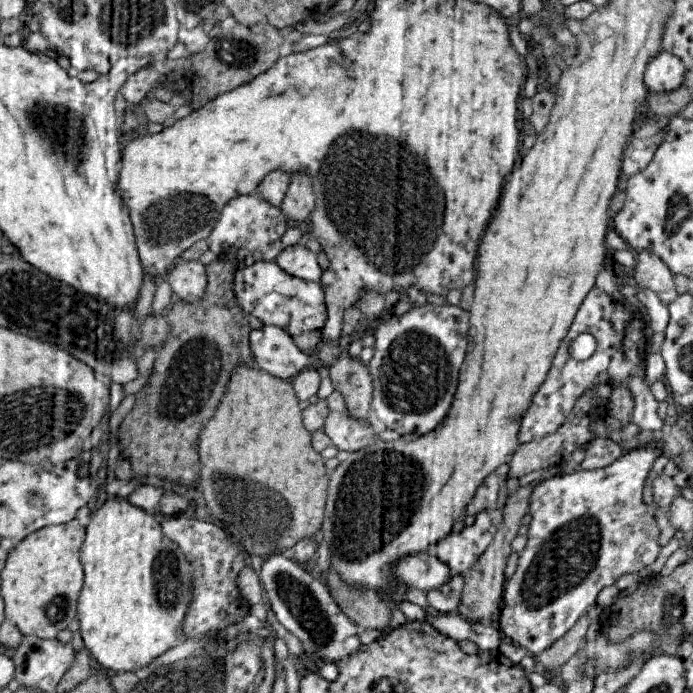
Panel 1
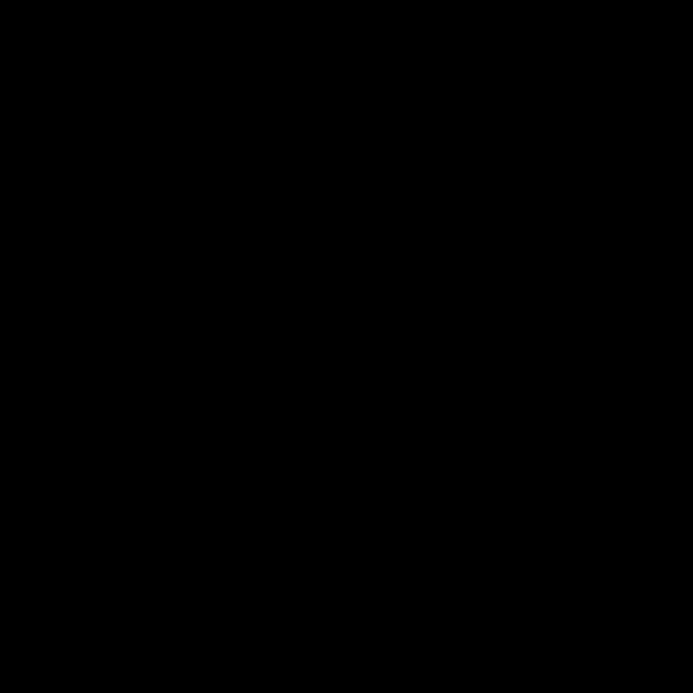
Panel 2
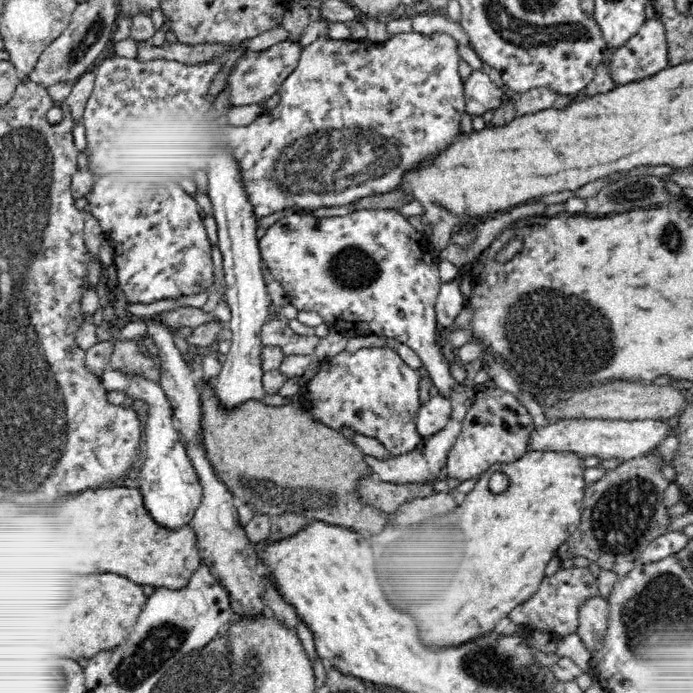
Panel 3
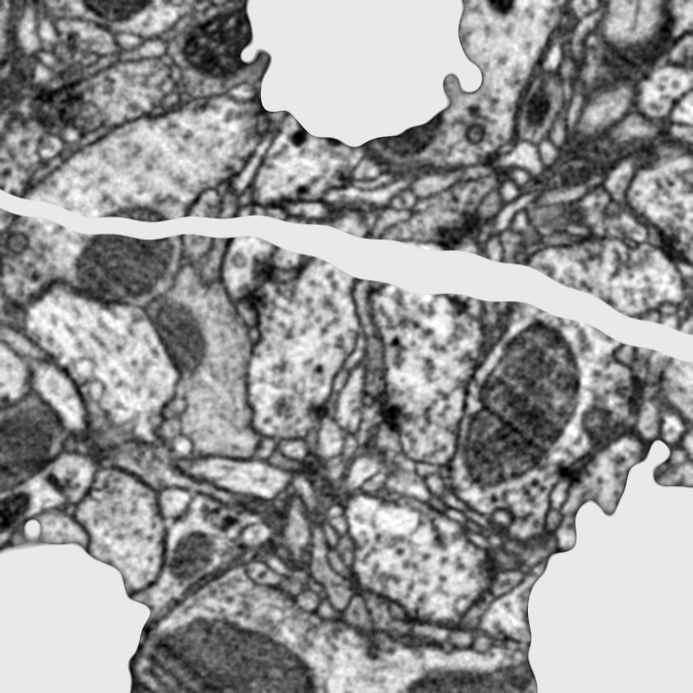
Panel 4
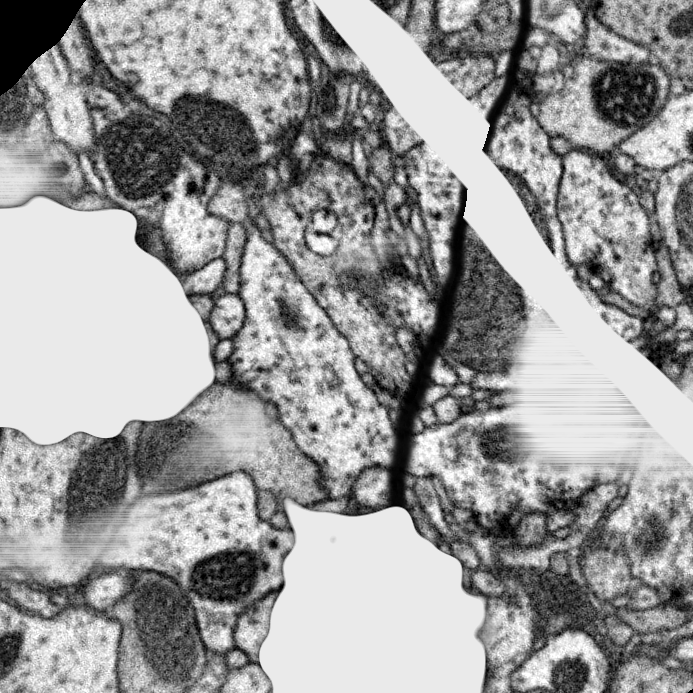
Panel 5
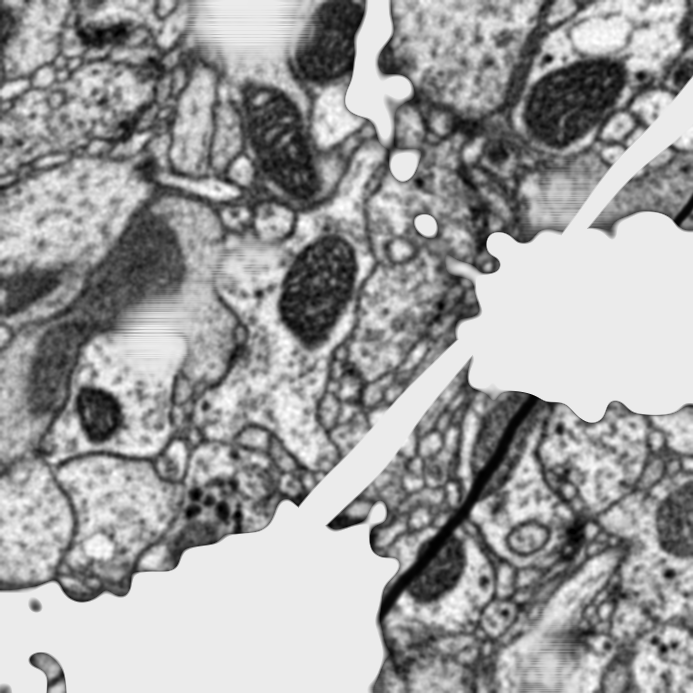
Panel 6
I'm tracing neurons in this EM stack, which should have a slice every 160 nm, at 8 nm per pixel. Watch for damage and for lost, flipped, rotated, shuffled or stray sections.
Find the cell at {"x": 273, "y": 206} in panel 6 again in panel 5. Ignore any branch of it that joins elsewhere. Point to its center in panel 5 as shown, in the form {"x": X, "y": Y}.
{"x": 228, "y": 317}

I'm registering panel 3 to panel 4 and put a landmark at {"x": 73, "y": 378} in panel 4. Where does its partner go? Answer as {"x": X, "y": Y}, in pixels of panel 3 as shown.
{"x": 291, "y": 612}

